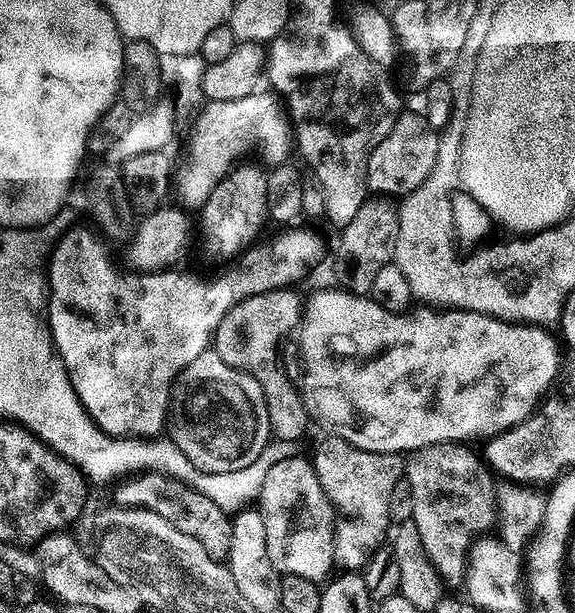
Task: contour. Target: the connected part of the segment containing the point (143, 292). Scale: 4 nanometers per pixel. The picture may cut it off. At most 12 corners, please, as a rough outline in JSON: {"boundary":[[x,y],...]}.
{"boundary":[[93,229],[48,257],[48,321],[104,433],[158,436],[236,304],[297,287],[318,230],[204,282],[117,270]]}

